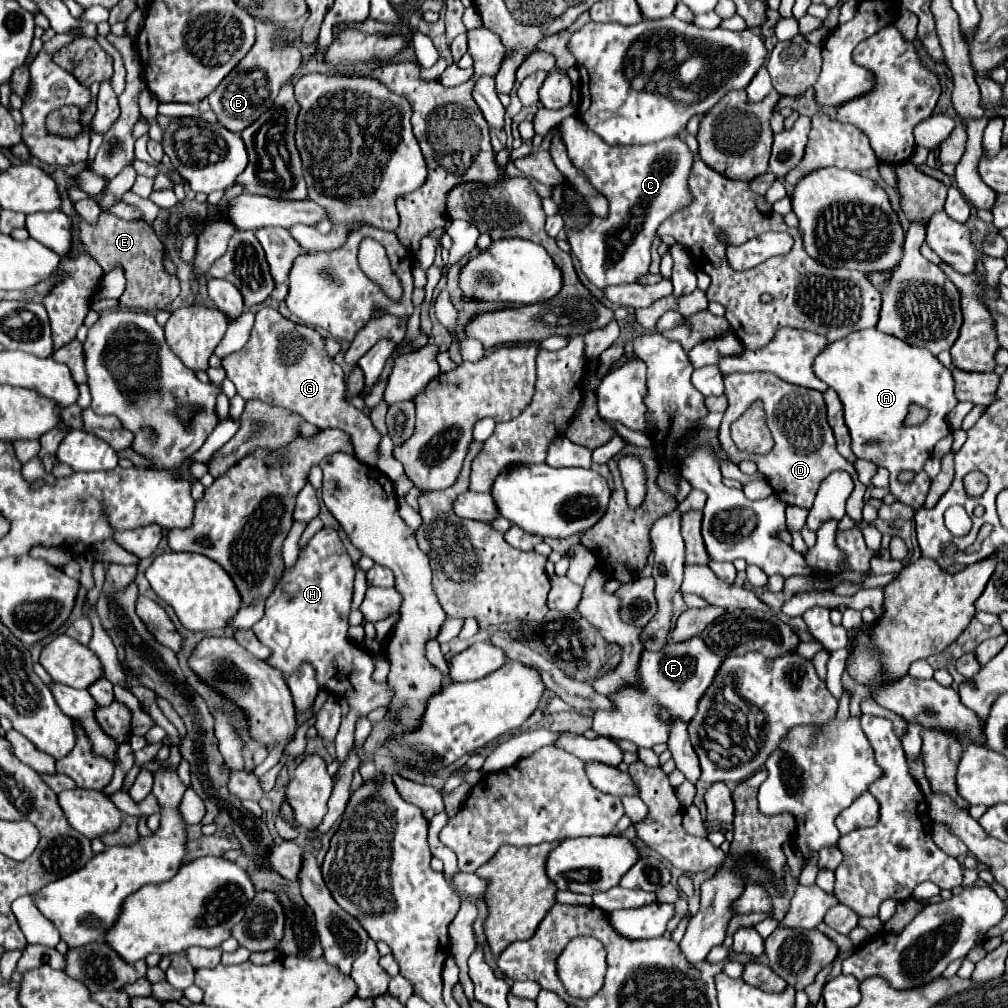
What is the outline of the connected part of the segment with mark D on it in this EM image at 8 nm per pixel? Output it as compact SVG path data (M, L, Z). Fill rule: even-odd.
M729 373L729 375L725 375L725 397L727 397L729 407L719 425L719 441L727 455L749 455L749 459L757 465L759 473L763 473L767 477L775 495L785 505L799 505L805 509L811 507L811 503L815 499L815 491L819 489L819 483L829 473L847 471L855 485L853 493L847 499L847 515L853 521L861 521L865 485L857 479L855 467L851 463L847 463L847 459L843 459L835 449L835 437L827 423L825 401L819 391L791 385L791 383L775 377L773 373ZM755 401L763 403L765 423L775 439L775 447L765 457L739 451L729 435L731 423L737 421Z

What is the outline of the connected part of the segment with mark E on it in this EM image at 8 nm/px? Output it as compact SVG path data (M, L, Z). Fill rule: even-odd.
M101 213L97 225L87 225L81 221L79 237L87 253L101 265L103 273L109 273L115 265L125 267L127 287L119 297L121 307L159 311L167 309L179 295L179 281L169 275L163 267L163 247L157 239L153 227L145 221L125 221L109 213Z

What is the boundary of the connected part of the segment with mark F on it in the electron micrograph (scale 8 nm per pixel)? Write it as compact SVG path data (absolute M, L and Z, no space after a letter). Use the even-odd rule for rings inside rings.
M691 637L687 641L667 641L663 649L649 651L643 649L639 659L639 685L627 685L621 691L609 693L613 703L611 711L597 711L593 717L593 731L603 737L627 739L637 747L654 747L657 743L667 743L669 723L661 721L659 711L667 711L671 719L685 719L685 723L695 715L697 701L709 687L715 671L719 669L721 657L715 655L703 641L703 637Z

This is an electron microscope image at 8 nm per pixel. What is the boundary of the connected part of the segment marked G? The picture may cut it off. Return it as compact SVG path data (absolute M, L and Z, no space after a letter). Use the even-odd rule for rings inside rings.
M263 307L255 315L255 325L247 347L227 355L223 359L223 369L245 401L257 399L269 405L291 409L301 413L307 423L313 423L321 429L335 427L349 431L355 445L355 457L367 465L377 463L381 435L375 431L371 419L363 411L355 409L343 399L343 369L327 355L325 339L315 329L297 325L285 319L279 311Z

